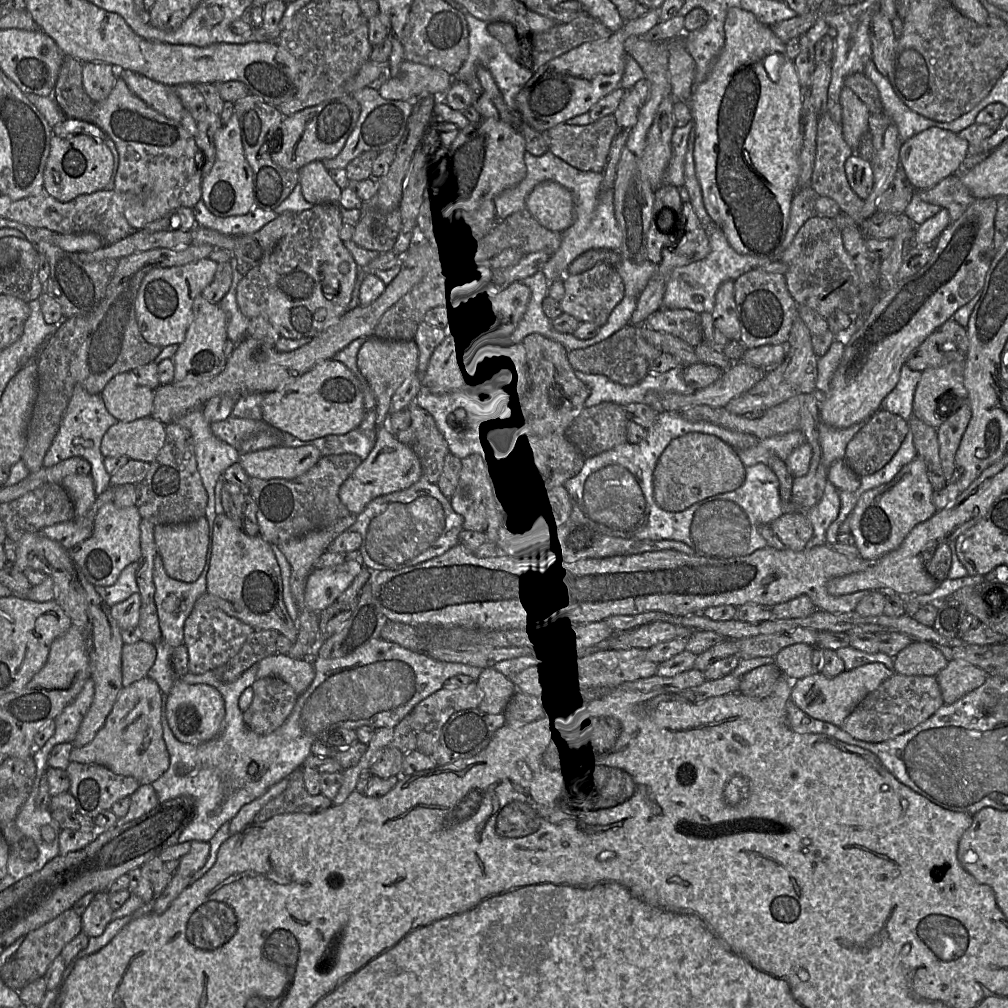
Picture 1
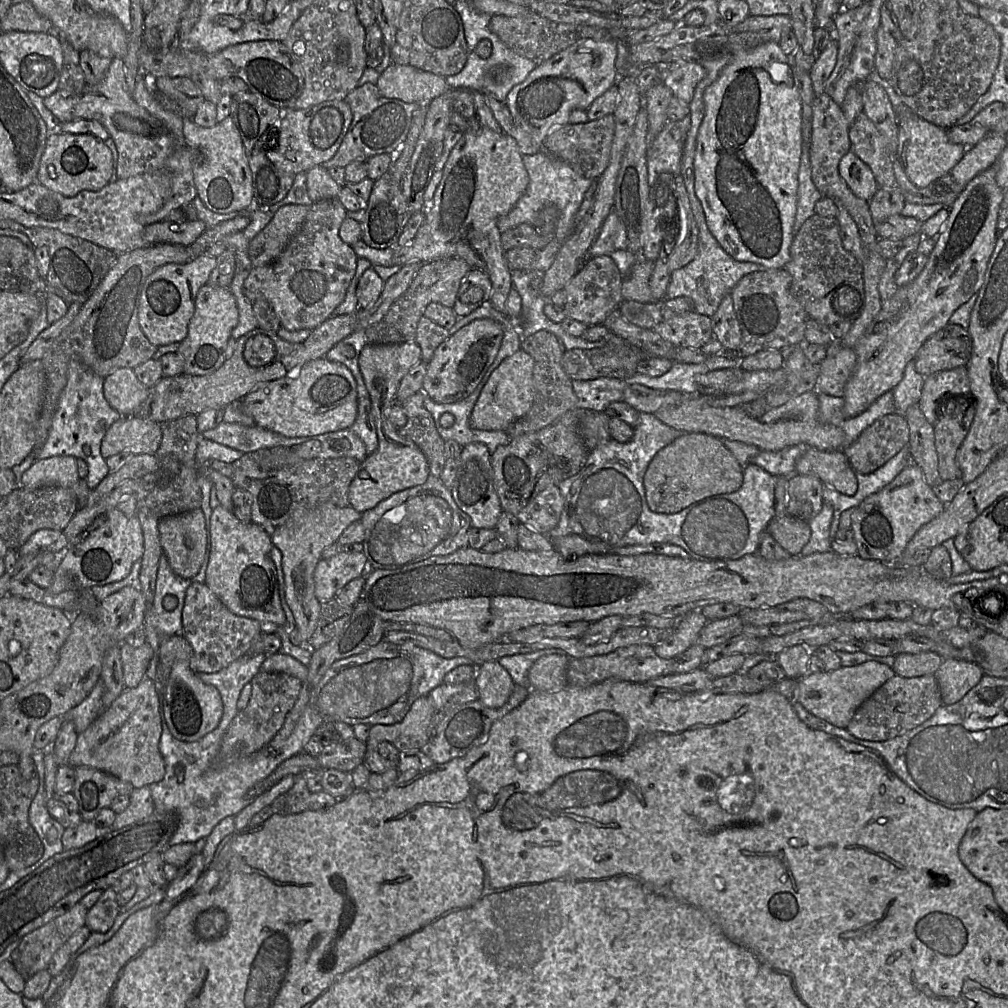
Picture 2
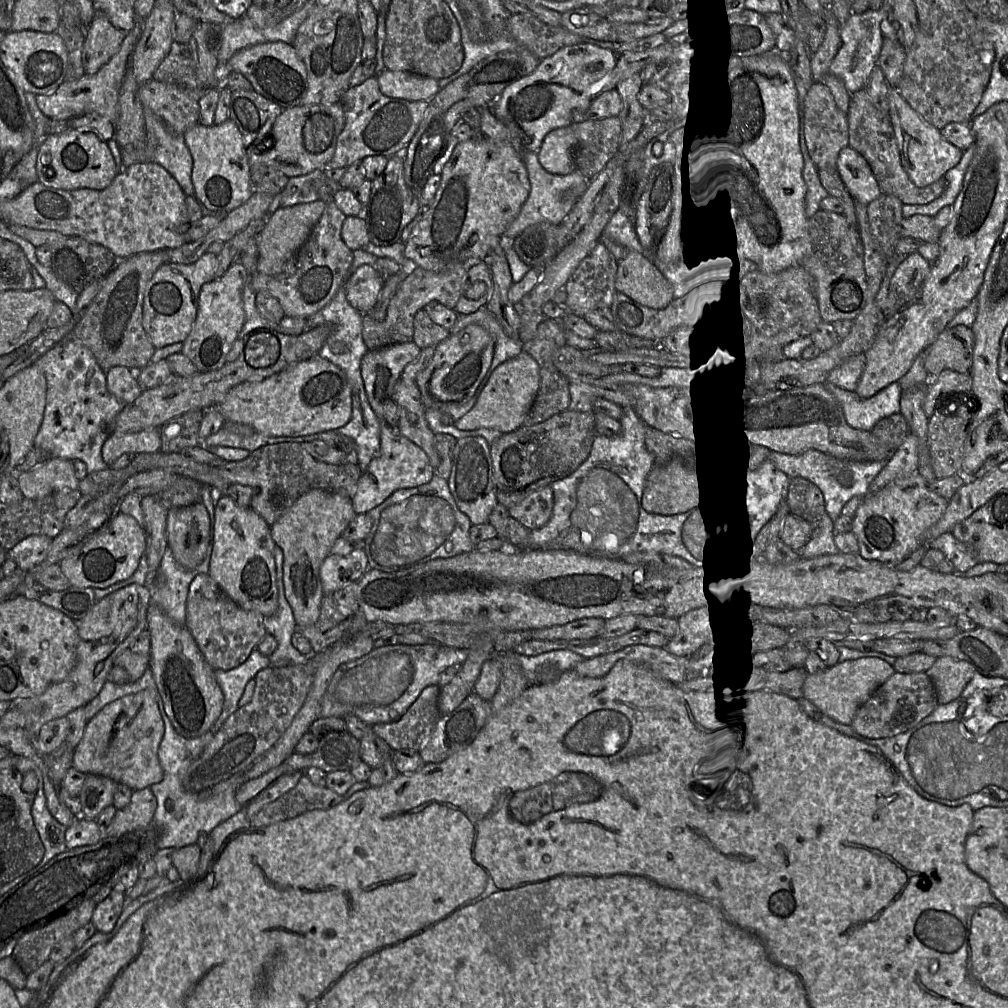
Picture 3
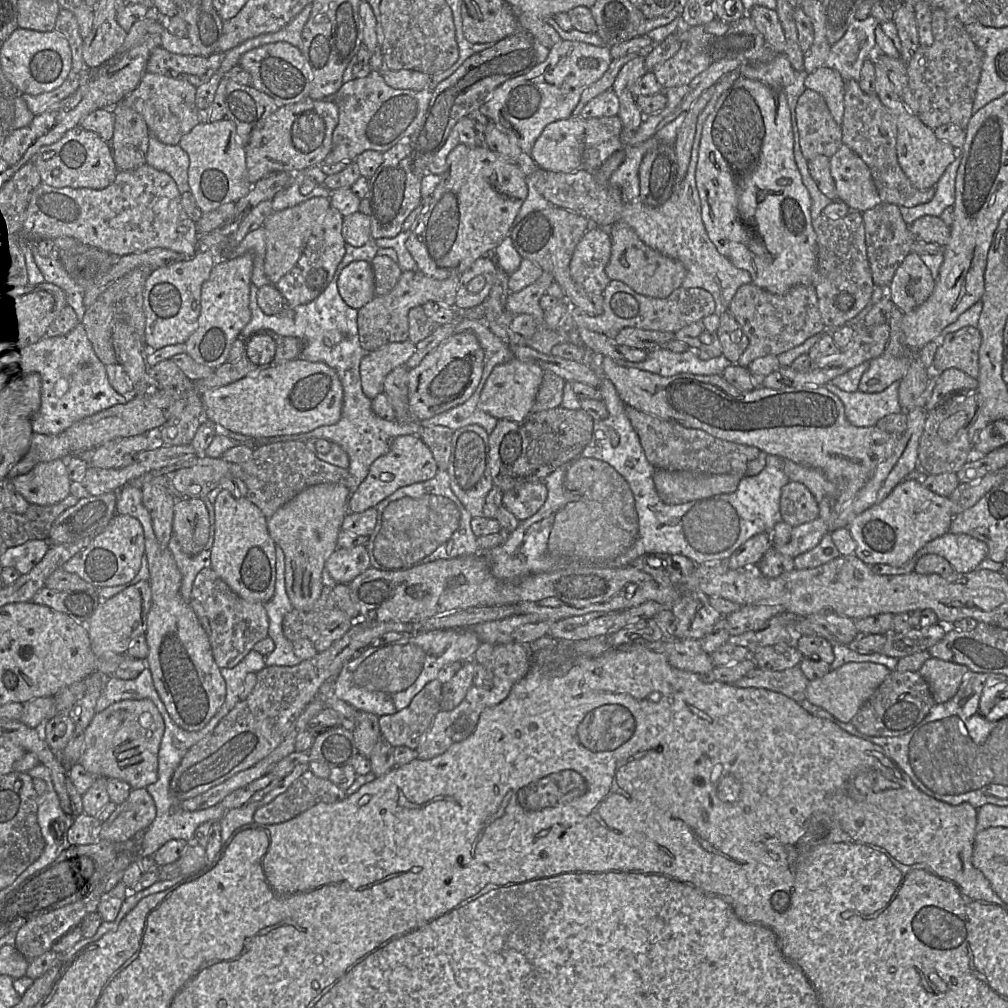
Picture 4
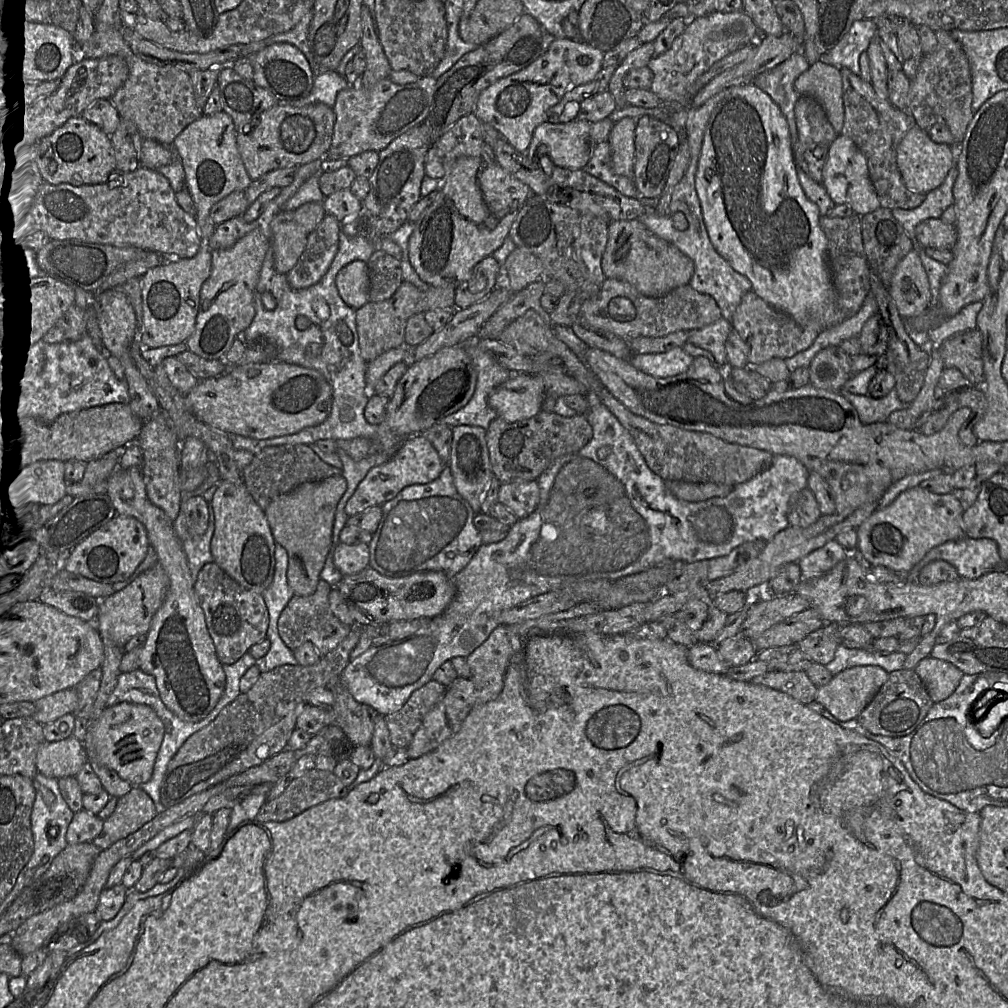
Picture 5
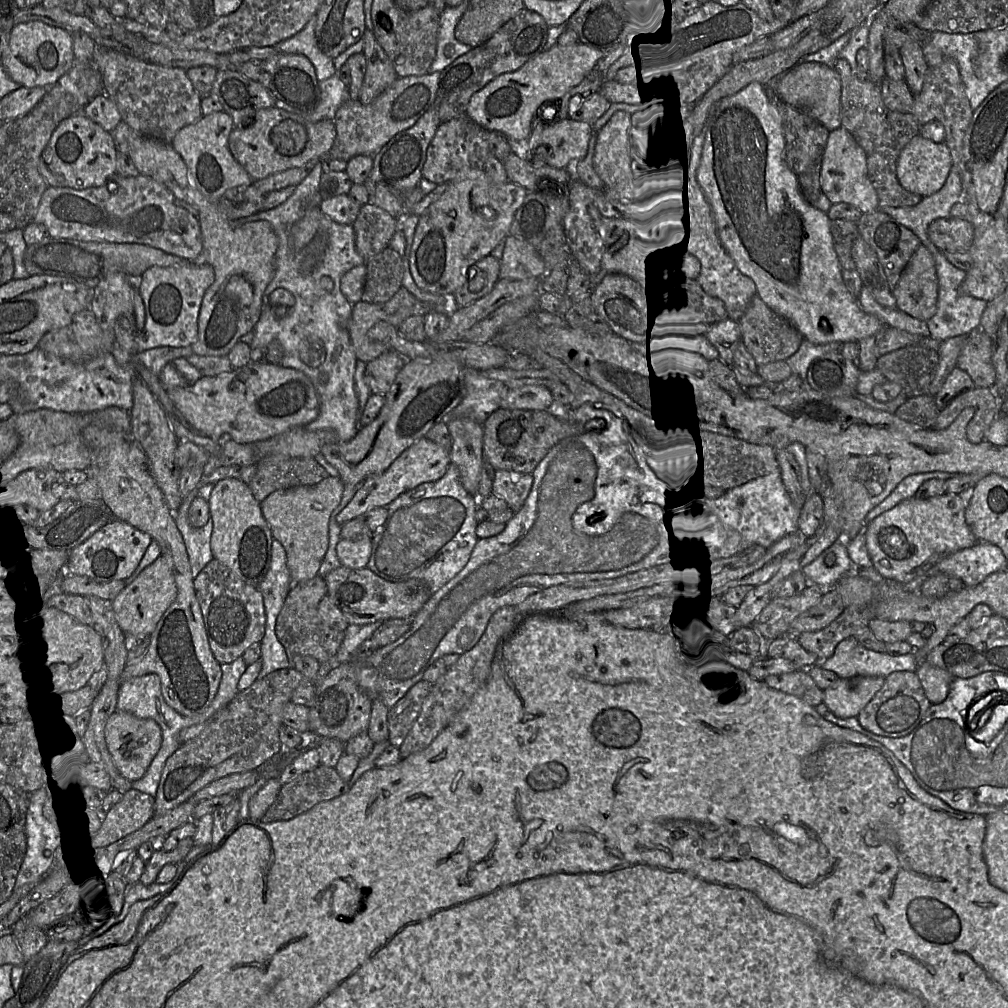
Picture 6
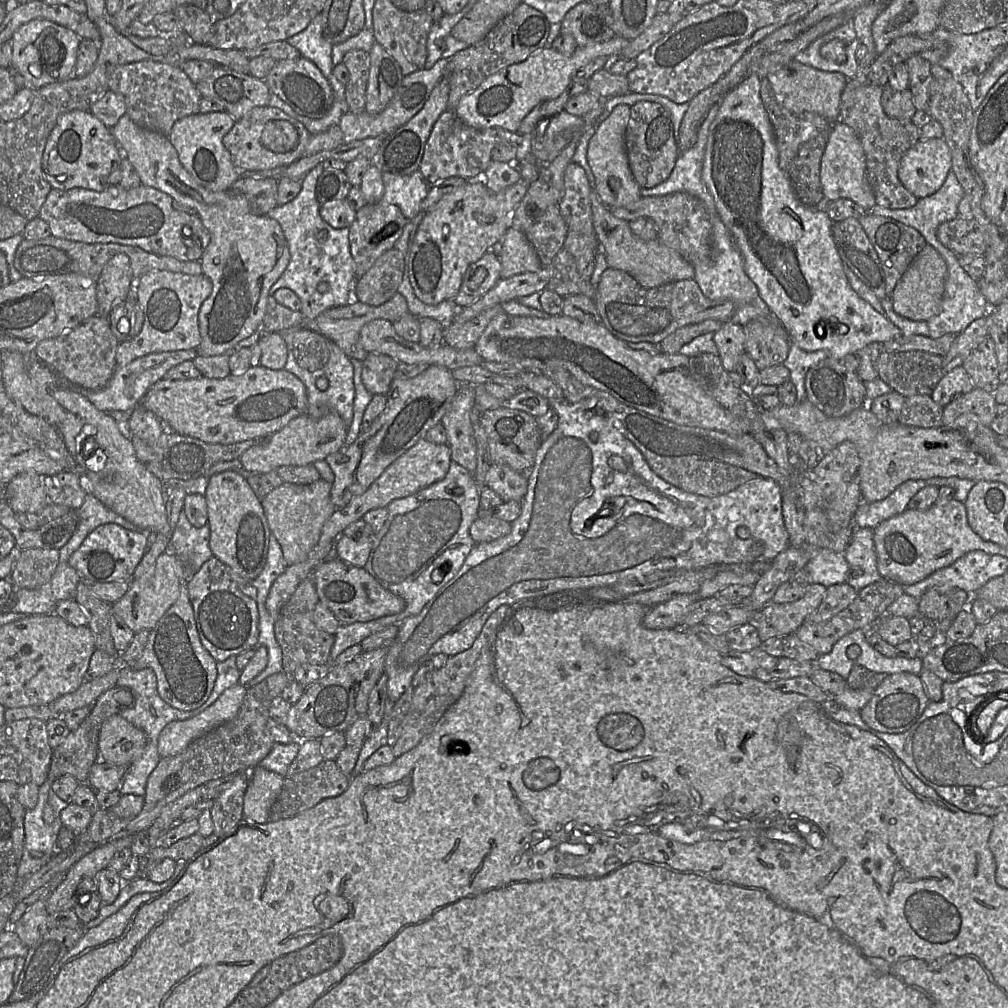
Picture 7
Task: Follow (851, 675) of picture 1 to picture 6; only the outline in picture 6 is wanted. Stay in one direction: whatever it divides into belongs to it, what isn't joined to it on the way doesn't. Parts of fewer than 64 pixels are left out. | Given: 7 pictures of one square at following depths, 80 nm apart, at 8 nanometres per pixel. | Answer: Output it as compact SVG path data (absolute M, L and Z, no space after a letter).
M885 677L839 678L824 690L824 703L839 718L857 717L882 688Z

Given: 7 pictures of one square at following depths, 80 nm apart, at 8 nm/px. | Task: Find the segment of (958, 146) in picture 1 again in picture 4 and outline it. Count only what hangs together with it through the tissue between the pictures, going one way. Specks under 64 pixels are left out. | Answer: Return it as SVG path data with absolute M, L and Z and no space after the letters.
M878 54L868 60L872 60L875 66L876 96L896 119L896 154L902 171L916 189L927 190L934 187L946 168L956 159L954 147L948 142L939 140L931 128L924 125L907 109L901 97L894 91L886 71L878 61Z

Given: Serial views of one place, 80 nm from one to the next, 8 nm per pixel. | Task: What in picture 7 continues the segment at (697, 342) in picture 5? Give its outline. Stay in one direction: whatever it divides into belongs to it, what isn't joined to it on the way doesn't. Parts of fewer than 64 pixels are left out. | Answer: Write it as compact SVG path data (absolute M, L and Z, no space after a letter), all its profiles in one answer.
M731 321L725 322L714 332L713 339L725 370L728 372L735 370L740 356L746 353L744 326Z

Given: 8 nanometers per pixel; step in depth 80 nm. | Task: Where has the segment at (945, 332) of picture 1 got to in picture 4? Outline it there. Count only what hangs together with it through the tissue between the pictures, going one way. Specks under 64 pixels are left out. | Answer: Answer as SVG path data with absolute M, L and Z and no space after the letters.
M963 327L935 340L938 340L938 347L932 364L934 373L940 374L946 369L956 368L977 379L981 345L981 334L977 327Z

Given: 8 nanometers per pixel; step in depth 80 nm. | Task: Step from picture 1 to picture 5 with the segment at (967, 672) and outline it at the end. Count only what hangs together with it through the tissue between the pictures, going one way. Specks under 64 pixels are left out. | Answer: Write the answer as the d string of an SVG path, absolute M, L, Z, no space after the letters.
M932 656L922 659L914 670L934 703L952 695L964 676L964 673L952 663Z

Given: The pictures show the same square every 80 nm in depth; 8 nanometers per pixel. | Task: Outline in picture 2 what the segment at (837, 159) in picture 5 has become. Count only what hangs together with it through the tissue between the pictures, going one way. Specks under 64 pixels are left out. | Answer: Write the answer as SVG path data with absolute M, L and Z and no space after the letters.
M852 150L840 160L839 172L853 193L864 200L870 201L879 190L870 167Z

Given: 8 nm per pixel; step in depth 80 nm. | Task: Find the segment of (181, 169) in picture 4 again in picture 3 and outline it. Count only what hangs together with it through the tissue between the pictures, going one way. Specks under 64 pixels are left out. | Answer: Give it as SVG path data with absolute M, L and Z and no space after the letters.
M143 107L147 132L147 161L165 168L186 195L194 196L192 184L193 158L184 134L171 132L150 109Z

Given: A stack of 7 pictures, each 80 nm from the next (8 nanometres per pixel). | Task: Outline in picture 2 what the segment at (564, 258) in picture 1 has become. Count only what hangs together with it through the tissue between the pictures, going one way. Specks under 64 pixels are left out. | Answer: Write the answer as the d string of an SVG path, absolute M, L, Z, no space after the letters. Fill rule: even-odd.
M541 150L539 153L533 155L523 155L522 159L529 176L529 184L515 206L497 220L499 232L502 234L523 223L533 225L537 220L540 210L546 204L553 203L559 210L555 232L558 232L560 238L569 237L574 231L575 215L586 192L595 180L581 177L567 163L545 150ZM612 210L607 216L592 243L588 257L608 255L616 250L626 250L628 245L626 228L617 213Z

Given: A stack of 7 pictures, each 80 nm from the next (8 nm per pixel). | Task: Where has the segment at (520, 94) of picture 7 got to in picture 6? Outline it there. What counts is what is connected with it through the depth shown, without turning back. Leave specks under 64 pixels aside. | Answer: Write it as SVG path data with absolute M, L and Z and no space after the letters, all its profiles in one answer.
M581 42L572 45L559 45L556 43L550 49L544 49L518 70L504 73L494 78L471 97L465 114L483 128L499 131L515 145L522 146L532 132L534 119L539 107L545 102L561 98L570 89L582 82L595 69L597 61L603 54L601 50L594 49Z

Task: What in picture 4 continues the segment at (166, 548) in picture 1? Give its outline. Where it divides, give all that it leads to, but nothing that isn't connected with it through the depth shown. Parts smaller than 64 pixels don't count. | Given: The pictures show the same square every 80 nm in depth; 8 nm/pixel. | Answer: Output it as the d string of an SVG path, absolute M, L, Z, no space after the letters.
M183 498L174 504L172 533L181 550L190 556L199 554L209 539L209 513L202 498Z

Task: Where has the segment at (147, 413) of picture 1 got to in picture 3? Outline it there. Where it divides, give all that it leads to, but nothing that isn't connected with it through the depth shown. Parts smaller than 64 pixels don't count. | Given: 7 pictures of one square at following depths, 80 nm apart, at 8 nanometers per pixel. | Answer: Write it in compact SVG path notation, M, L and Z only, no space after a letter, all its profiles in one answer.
M115 365L109 368L106 381L109 392L124 404L134 402L144 390L137 373L126 366Z

